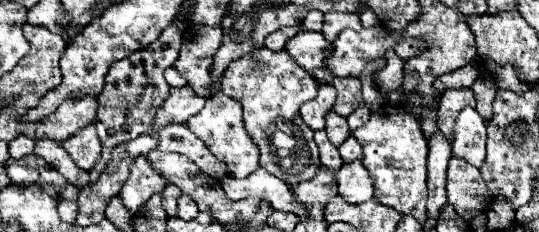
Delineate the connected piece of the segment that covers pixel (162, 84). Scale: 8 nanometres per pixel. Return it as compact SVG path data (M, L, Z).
M171 24L163 30L159 40L153 42L149 48L141 52L133 52L131 56L115 62L109 68L109 74L105 78L105 88L97 98L99 110L97 110L97 120L95 120L95 128L97 128L103 150L101 150L101 160L89 170L89 176L91 176L89 184L93 184L93 180L97 180L97 176L105 170L105 164L109 162L109 156L117 144L133 140L139 134L151 132L151 122L155 118L155 112L159 104L163 104L165 98L169 96L169 84L165 82L163 72L175 64L181 42L183 38L181 38L179 28Z

